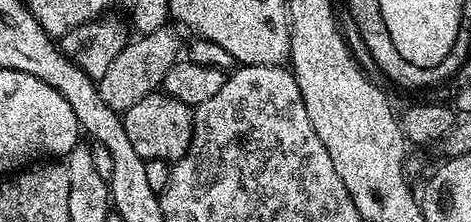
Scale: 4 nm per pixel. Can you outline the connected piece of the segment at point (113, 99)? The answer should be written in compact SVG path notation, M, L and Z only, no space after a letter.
M167 24L127 41L124 50L116 56L112 65L108 66L107 73L98 80L100 95L115 111L130 109L140 98L161 87L164 75L168 74L168 70L182 54L180 36L173 27Z

